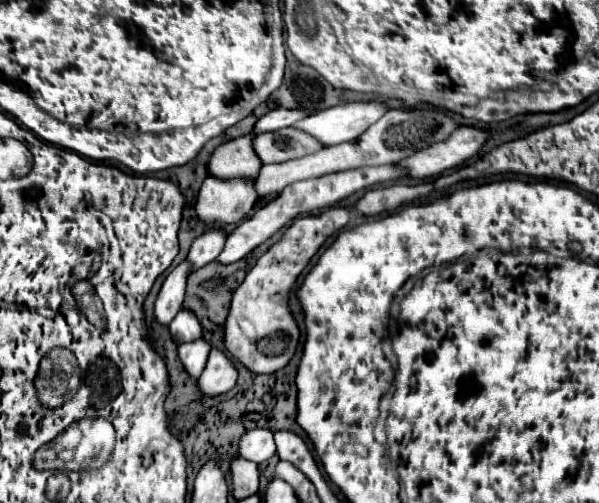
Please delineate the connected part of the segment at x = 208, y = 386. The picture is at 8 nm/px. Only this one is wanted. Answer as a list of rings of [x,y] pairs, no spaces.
[[[212,348],[208,364],[206,364],[202,376],[198,378],[202,392],[208,396],[218,396],[218,394],[234,388],[236,380],[238,380],[238,370],[236,370],[234,362],[222,350]]]

